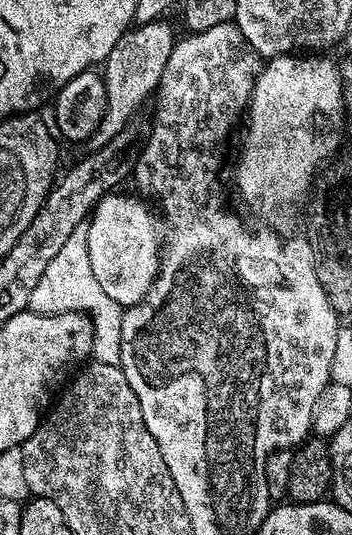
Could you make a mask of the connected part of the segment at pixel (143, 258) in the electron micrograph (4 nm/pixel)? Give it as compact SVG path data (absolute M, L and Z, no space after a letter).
M107 194L98 201L84 231L88 242L88 262L92 262L92 274L96 274L100 290L125 310L140 303L154 285L162 261L162 240L155 209L137 195L118 195Z

